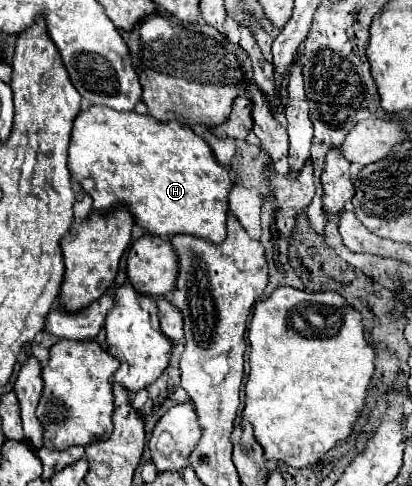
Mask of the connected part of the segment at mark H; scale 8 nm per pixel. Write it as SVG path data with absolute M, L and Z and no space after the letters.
M91 106L89 110L79 112L75 118L69 146L69 170L83 190L91 194L93 208L97 212L105 214L113 206L125 204L135 222L149 234L161 238L191 234L211 240L213 244L225 240L229 190L233 186L231 170L215 160L213 148L203 136L195 134L189 124L177 122L177 118L171 122L159 122L149 114L141 116L135 112L115 112L105 106Z

